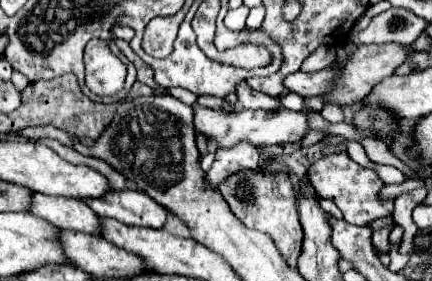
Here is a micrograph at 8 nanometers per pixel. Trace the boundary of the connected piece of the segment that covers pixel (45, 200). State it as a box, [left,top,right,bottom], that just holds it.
[31,192,103,236]

